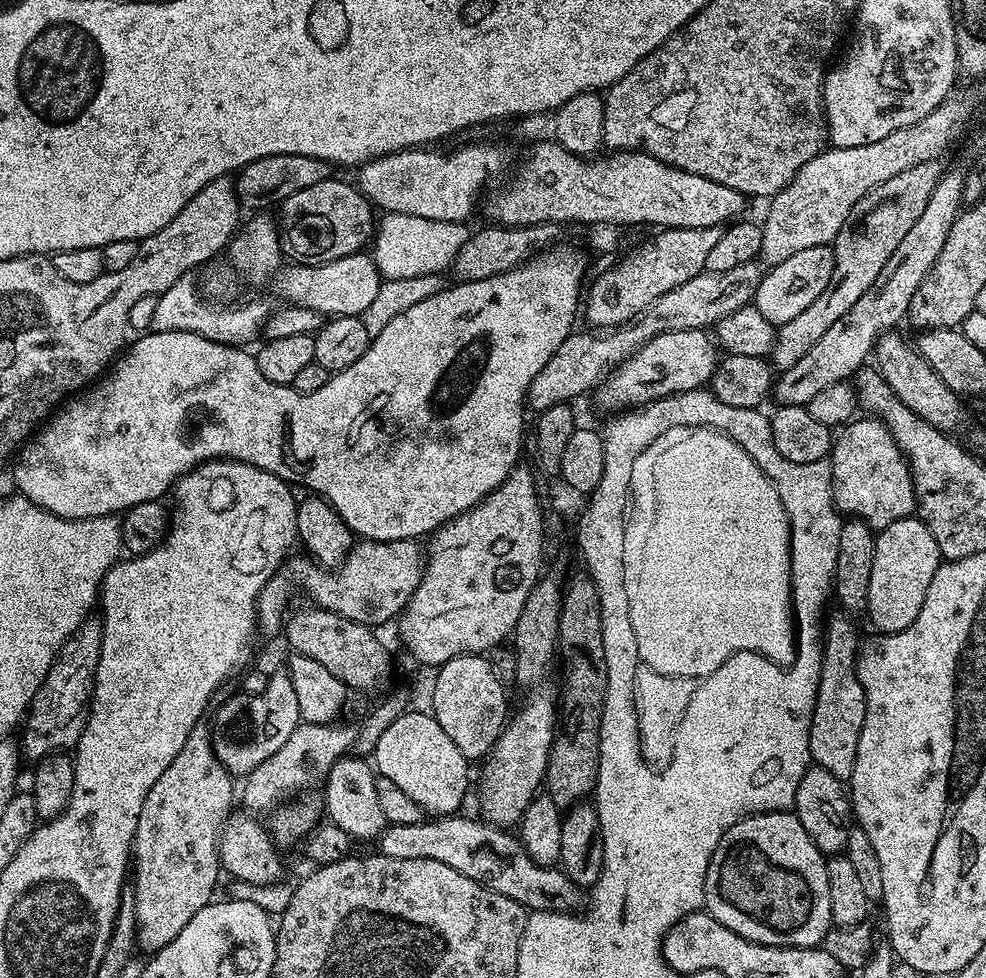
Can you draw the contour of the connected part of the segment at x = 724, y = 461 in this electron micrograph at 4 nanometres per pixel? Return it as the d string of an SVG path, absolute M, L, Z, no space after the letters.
M697 426L694 428L671 428L660 435L645 450L644 453L634 462L632 486L631 489L636 493L636 508L632 515L631 523L624 523L623 560L628 562L628 597L630 598L630 622L632 626L638 626L639 643L645 649L650 650L652 661L654 662L654 670L658 670L660 675L670 676L686 676L693 678L703 678L714 674L714 670L718 670L718 666L722 666L722 662L726 662L726 658L730 658L736 652L757 652L759 656L765 656L771 660L773 664L787 666L793 664L796 660L796 630L794 627L794 617L792 614L792 575L790 574L790 558L792 557L792 531L788 529L788 515L782 506L782 498L778 494L778 490L772 484L772 479L768 477L763 470L756 465L754 458L750 458L750 454L746 454L746 450L742 450L742 446L738 446L738 442L734 442L724 432L711 426Z

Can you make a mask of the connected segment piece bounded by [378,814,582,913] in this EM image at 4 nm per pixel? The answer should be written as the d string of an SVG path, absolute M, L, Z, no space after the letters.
M453 814L439 818L425 818L410 826L388 824L378 837L379 855L390 858L431 858L434 862L442 862L458 874L466 874L466 878L474 878L482 886L494 890L498 894L506 894L506 898L514 898L523 908L533 912L570 912L575 913L580 904L582 890L566 873L556 866L539 864L526 854L524 845L511 831L489 824L483 819L471 820L465 814Z

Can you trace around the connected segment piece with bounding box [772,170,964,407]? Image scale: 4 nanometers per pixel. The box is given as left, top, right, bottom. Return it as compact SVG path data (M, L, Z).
M945 171L938 186L934 186L934 194L930 194L930 202L926 202L926 210L922 210L918 222L910 226L898 250L890 254L890 262L882 266L882 274L878 274L874 284L816 341L814 348L794 366L779 373L772 396L781 407L805 407L819 391L847 381L867 363L866 358L871 357L877 339L885 332L893 331L898 326L896 324L907 317L912 296L922 280L930 274L930 266L934 266L938 254L942 254L942 246L946 246L946 238L950 235L950 226L954 226L963 204L964 172Z

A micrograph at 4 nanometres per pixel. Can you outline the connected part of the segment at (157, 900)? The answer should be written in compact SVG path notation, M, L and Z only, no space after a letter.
M201 722L190 730L190 738L178 750L174 762L162 770L158 782L150 786L150 794L146 794L146 802L142 802L142 814L138 814L138 830L136 839L132 841L134 857L134 910L136 911L136 943L148 954L155 954L165 948L182 929L186 922L202 910L202 906L213 903L212 891L216 888L216 879L222 876L220 867L220 829L228 821L234 811L232 805L232 783L234 777L218 762L212 749L212 730L207 723Z

